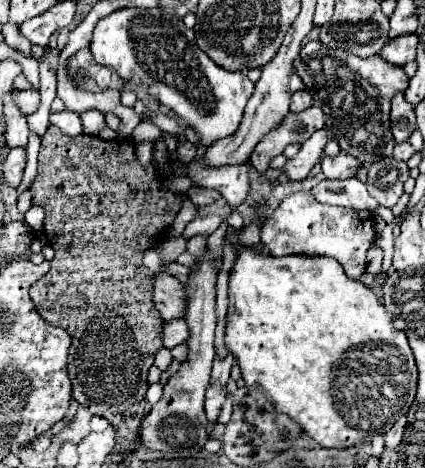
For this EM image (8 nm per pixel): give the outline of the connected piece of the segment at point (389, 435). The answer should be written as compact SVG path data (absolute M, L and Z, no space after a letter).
M398 420L396 426L392 426L392 430L388 430L384 434L384 446L386 448L396 448L400 444L402 434L404 434L404 424L406 424L406 420Z

